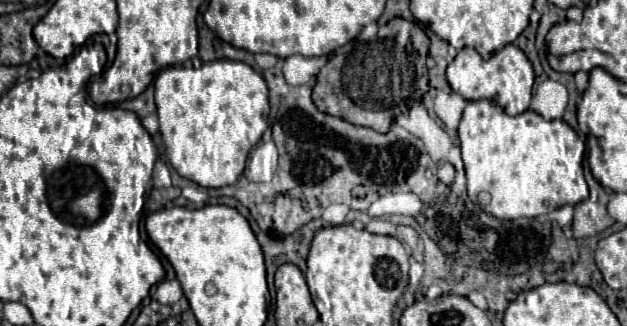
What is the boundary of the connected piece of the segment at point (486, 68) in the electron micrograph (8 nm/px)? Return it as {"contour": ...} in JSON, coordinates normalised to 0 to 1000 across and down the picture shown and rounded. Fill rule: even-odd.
{"contour":[[[805,138],[796,163],[789,163],[783,181],[767,181],[758,150],[735,150],[729,175],[716,193],[710,218],[713,255],[726,285],[732,285],[742,310],[761,310],[761,304],[780,304],[789,310],[805,334],[809,353],[828,353],[844,334],[847,316],[847,273],[850,273],[850,206],[837,163],[821,138]]]}

